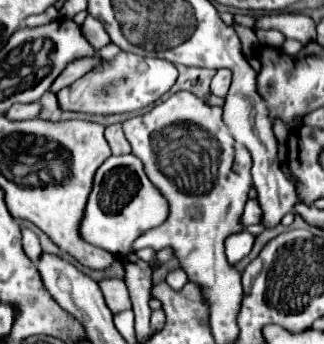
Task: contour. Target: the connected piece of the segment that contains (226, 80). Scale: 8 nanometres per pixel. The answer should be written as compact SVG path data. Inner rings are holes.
M218 69L214 79L212 79L212 85L210 85L210 91L216 95L216 97L226 97L228 89L230 89L230 83L232 83L232 73L230 69Z

